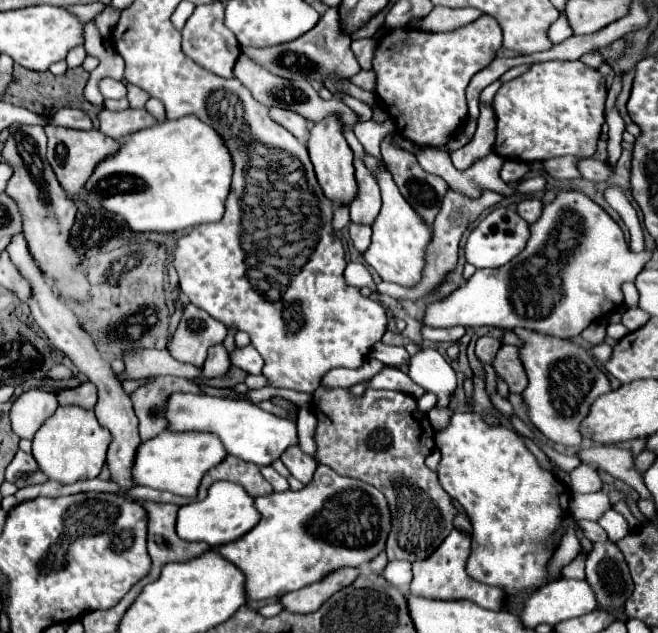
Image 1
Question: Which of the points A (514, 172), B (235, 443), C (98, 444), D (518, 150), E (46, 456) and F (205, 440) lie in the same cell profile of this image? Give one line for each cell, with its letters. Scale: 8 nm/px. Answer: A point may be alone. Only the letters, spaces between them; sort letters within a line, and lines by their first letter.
A
B
C E
D
F

